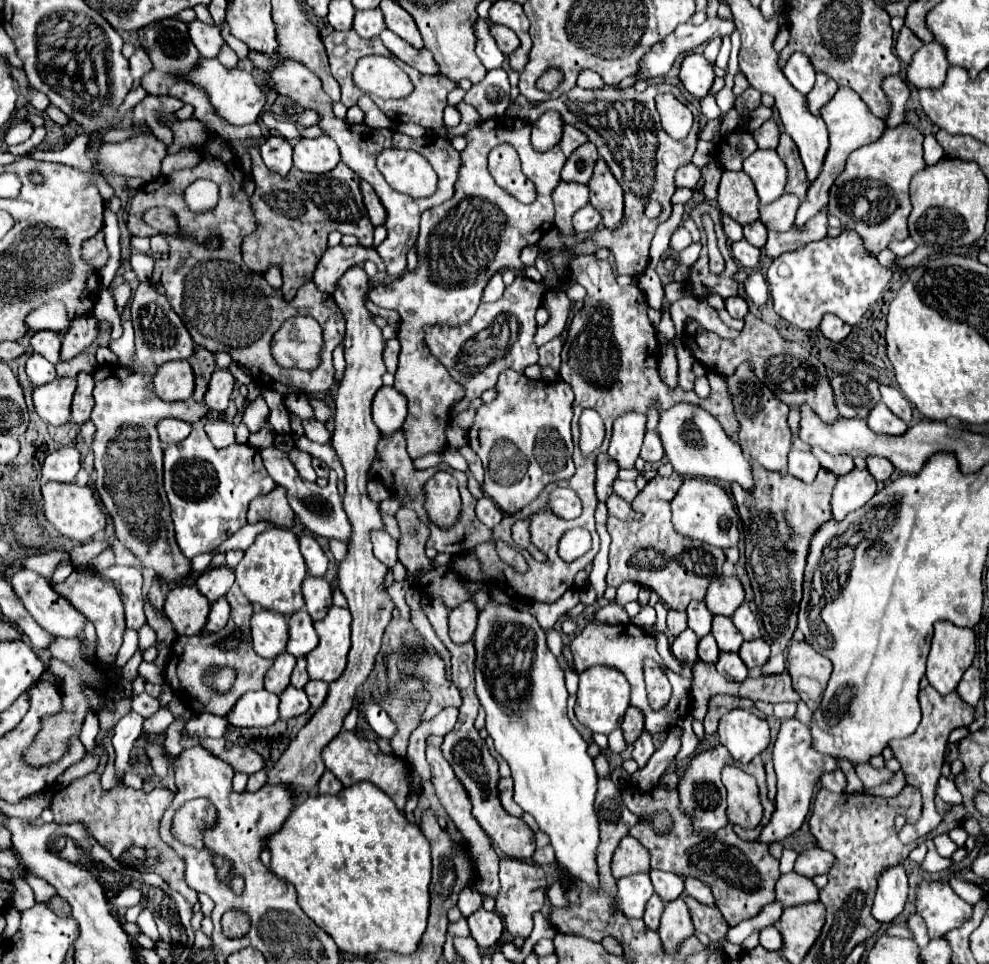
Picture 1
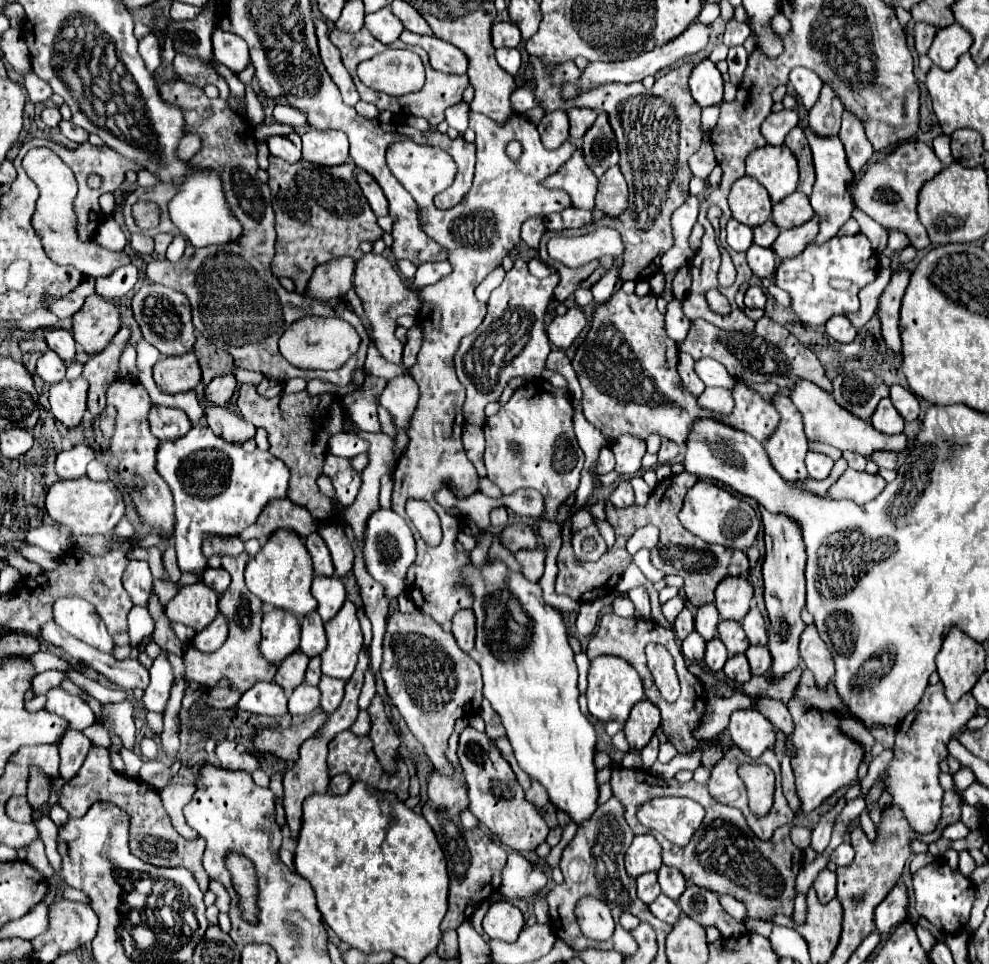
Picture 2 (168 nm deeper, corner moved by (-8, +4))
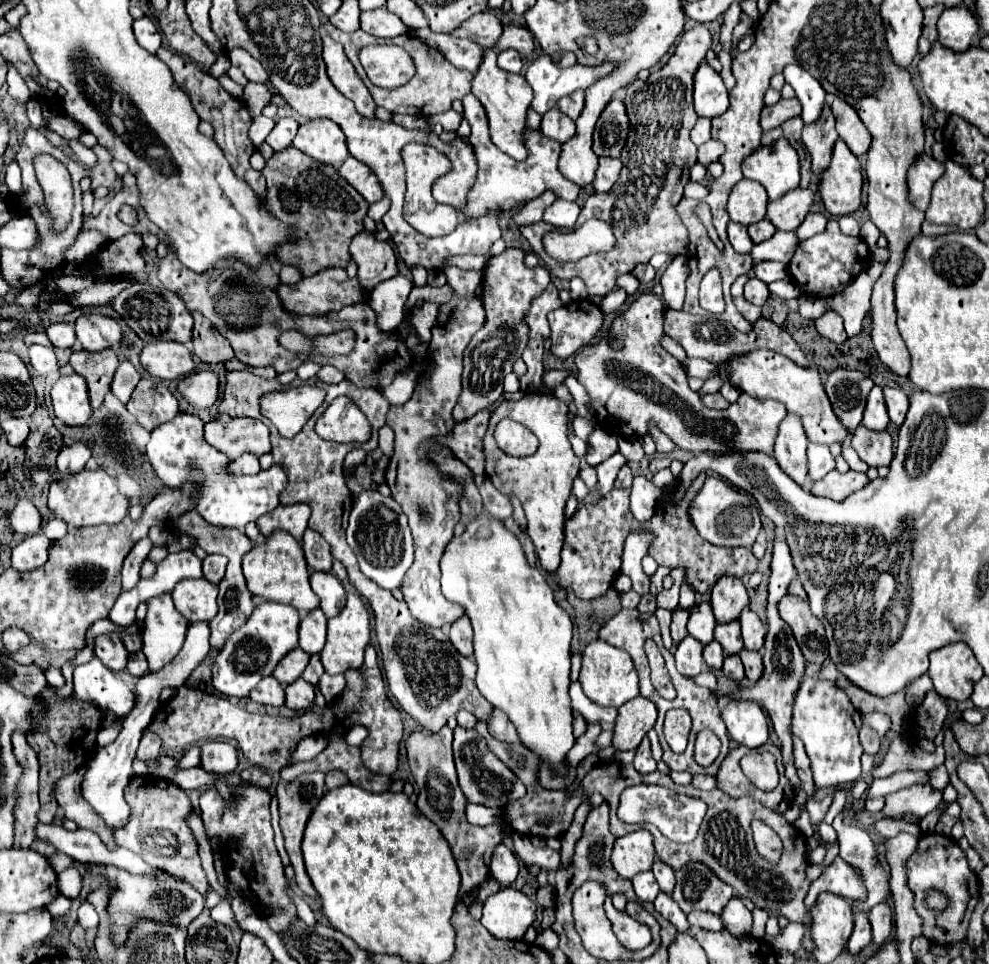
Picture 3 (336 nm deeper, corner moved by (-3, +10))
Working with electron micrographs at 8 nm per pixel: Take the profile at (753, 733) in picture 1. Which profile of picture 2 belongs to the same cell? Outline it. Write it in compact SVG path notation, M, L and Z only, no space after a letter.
M736 710L730 718L728 732L732 736L732 742L754 760L766 748L772 748L776 740L772 722L758 710Z

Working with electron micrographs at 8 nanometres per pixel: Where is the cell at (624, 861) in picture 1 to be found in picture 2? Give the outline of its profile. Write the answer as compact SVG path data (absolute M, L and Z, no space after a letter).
M652 834L636 836L626 850L626 872L636 878L646 872L656 872L662 866L660 844Z

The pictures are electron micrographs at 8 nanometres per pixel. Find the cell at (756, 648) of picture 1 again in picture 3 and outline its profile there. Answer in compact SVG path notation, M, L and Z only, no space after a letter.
M741 650L741 660L743 660L743 666L745 666L745 678L755 684L761 674L763 674L763 660L761 660L761 654L759 652L749 652L749 650Z

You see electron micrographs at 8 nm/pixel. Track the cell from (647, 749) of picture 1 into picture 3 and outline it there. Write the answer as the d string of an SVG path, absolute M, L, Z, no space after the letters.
M643 738L643 742L637 746L635 750L635 762L633 762L633 768L637 768L641 774L647 774L647 772L653 772L655 770L655 760L651 756L651 748L649 748L649 740Z

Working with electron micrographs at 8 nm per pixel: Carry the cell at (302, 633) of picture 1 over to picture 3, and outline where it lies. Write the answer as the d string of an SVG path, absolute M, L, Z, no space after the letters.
M321 608L309 612L299 626L299 646L307 654L317 654L325 646L325 632L327 632L327 618Z

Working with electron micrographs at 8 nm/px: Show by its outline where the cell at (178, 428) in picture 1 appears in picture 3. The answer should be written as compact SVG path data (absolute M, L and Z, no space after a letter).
M139 380L137 388L127 402L127 410L137 418L137 422L149 432L159 424L169 422L179 412L177 398L159 380Z

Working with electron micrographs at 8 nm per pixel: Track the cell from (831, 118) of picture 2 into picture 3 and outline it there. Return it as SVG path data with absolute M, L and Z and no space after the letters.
M825 106L821 118L815 124L803 128L803 144L809 150L811 160L813 160L811 170L815 174L815 190L817 190L817 184L821 182L823 170L829 168L831 152L833 152L837 138L839 136L835 132L835 118L833 118L829 106Z

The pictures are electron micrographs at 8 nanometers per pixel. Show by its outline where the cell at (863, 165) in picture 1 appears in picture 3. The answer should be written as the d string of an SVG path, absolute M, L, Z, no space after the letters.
M923 154L915 162L915 166L909 168L909 174L907 174L909 198L917 210L921 212L927 210L931 200L931 188L943 174L945 174L945 166L937 162L931 154Z

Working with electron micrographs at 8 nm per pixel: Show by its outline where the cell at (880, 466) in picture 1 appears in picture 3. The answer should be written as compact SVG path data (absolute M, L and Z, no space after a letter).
M863 424L857 426L857 430L851 436L851 448L859 454L861 460L865 460L869 466L889 466L893 458L893 440L889 432L875 432L865 428Z

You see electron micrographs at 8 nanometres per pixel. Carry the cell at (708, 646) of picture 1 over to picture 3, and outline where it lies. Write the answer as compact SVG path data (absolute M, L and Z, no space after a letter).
M713 640L713 642L709 642L709 644L705 646L705 650L703 650L703 658L705 658L705 664L707 664L709 668L713 668L713 670L721 670L723 660L725 660L725 652L723 652L721 644Z

